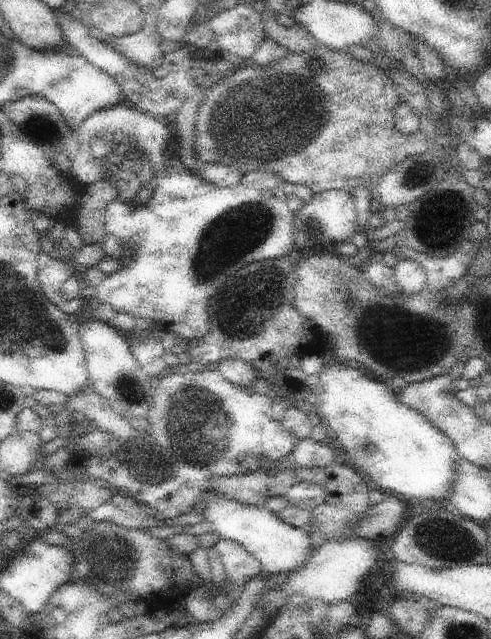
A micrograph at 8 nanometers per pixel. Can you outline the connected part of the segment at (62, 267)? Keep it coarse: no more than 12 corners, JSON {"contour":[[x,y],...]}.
{"contour":[[41,252],[38,280],[45,296],[65,314],[93,304],[65,300],[65,282],[77,266]]}

